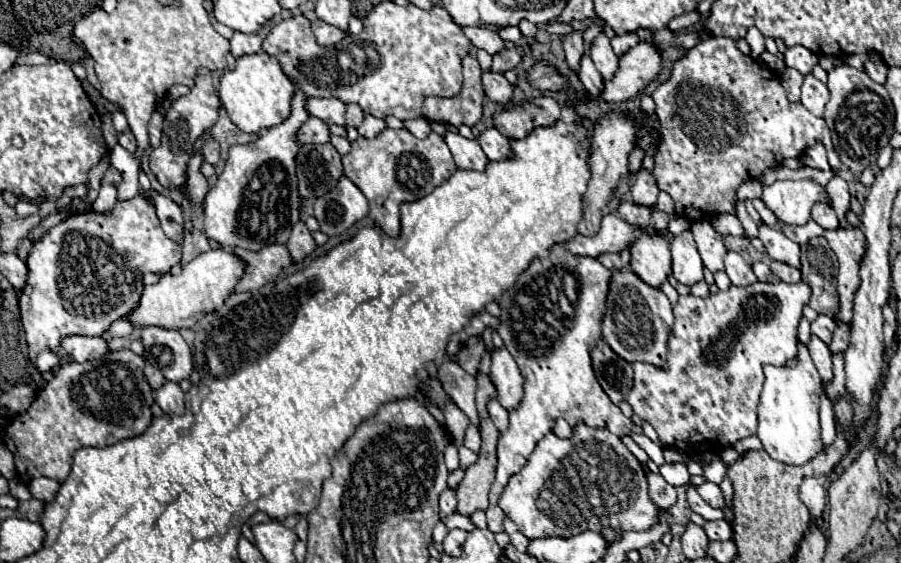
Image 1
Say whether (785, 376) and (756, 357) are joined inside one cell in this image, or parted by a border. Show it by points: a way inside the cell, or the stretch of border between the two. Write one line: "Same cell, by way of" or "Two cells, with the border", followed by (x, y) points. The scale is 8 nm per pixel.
Two cells, with the border (755, 434), (758, 423), (756, 410), (759, 404), (759, 397), (764, 383), (763, 368), (766, 364), (774, 365), (777, 367), (786, 366)

